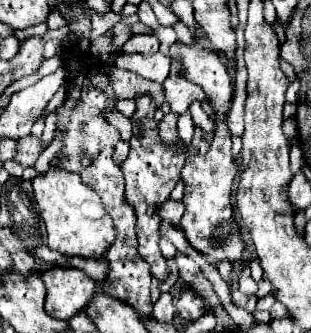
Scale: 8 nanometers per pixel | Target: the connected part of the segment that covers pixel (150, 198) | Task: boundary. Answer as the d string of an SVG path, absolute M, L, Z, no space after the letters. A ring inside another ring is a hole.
M150 93L138 95L134 99L136 103L136 111L130 117L132 121L132 139L130 139L130 153L124 159L124 163L120 165L122 173L124 173L124 181L126 181L126 201L134 207L136 211L136 237L138 237L138 253L140 257L150 265L150 271L156 279L164 281L168 275L168 267L166 267L166 259L162 257L160 249L158 249L158 241L160 241L160 207L164 201L170 199L170 191L174 189L174 185L180 179L180 169L184 165L184 157L176 155L172 149L164 147L160 137L158 137L158 123L154 121L154 111L156 111L156 103L152 99Z

